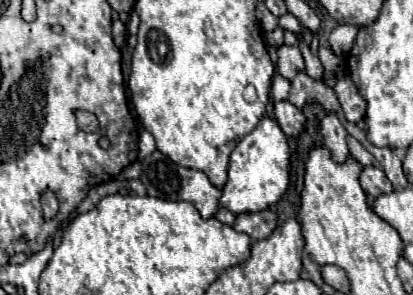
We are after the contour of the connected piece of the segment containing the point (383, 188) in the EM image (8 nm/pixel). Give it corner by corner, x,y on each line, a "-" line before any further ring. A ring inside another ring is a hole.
366,167
362,171
362,177
360,177
360,183
362,183
362,189
372,197
380,197
382,194
389,194
393,191
391,182
384,175
382,169
378,167

